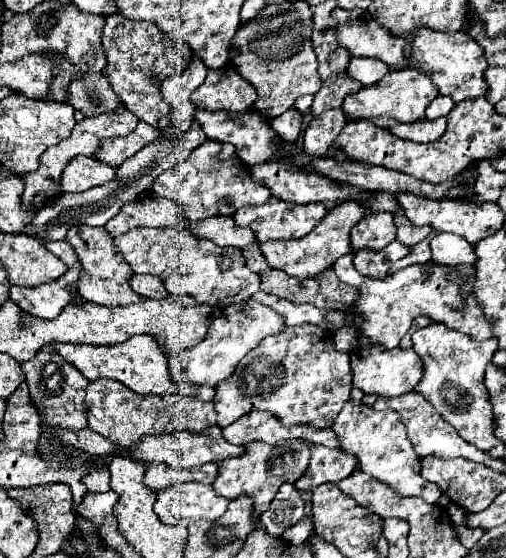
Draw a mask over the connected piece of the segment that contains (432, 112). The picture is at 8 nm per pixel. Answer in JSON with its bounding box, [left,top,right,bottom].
[425,95,455,119]

